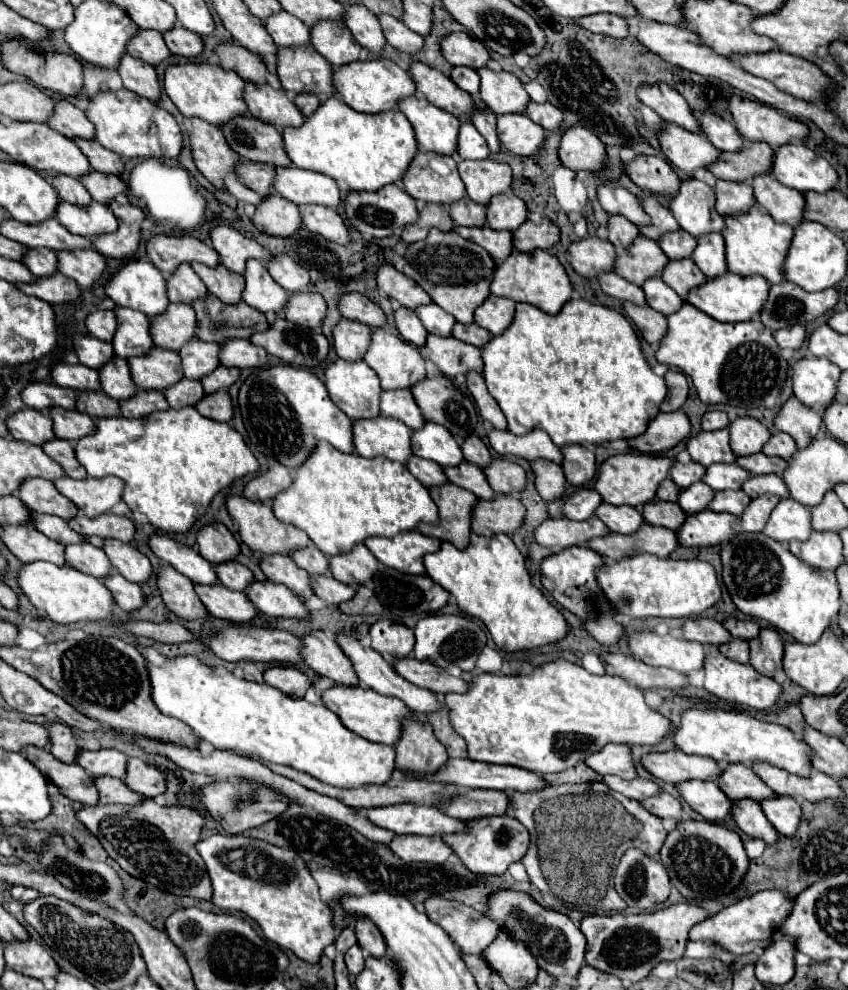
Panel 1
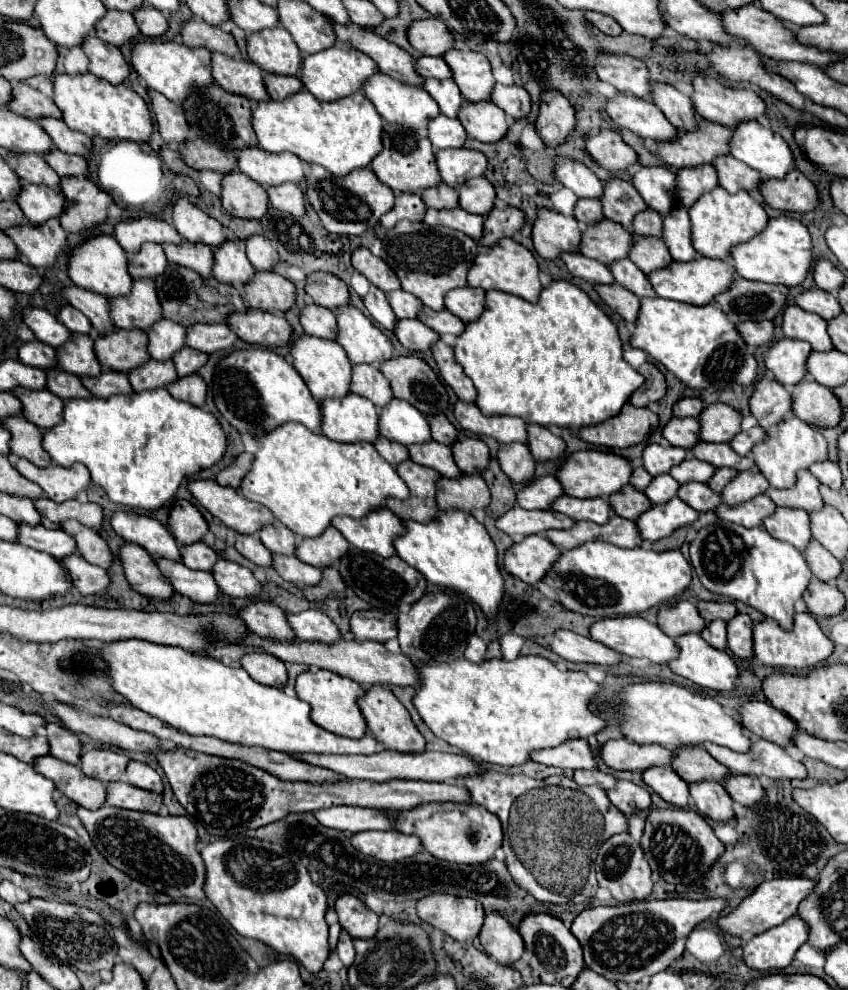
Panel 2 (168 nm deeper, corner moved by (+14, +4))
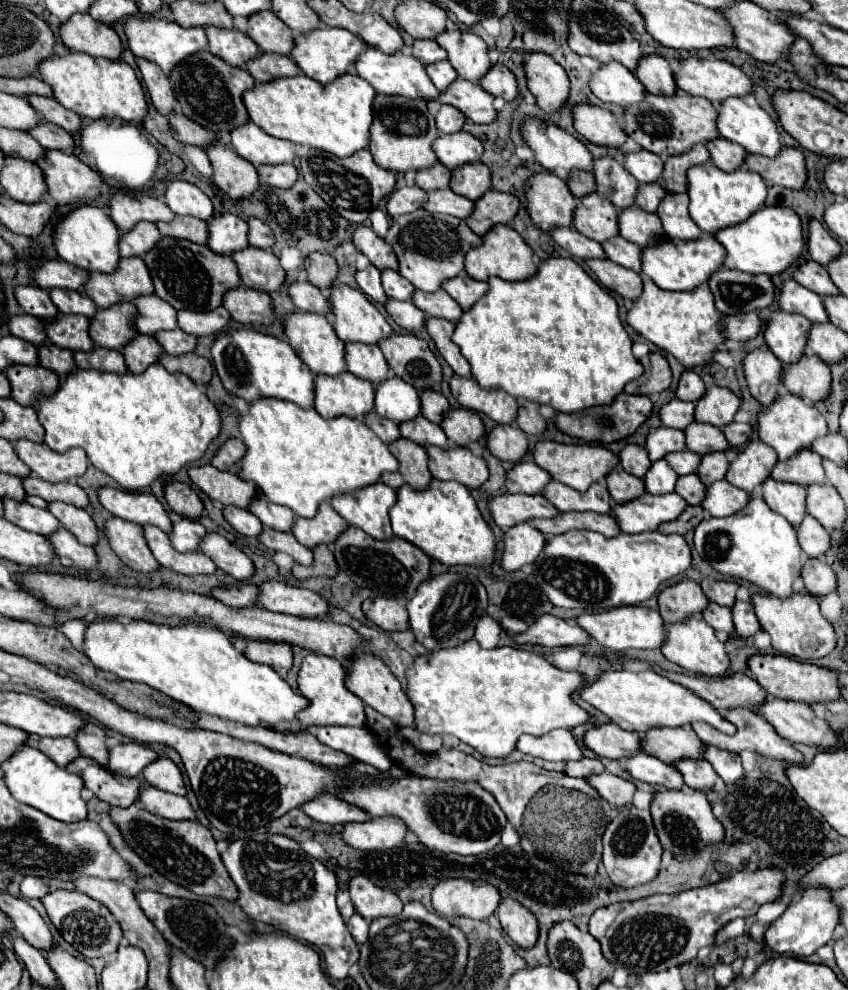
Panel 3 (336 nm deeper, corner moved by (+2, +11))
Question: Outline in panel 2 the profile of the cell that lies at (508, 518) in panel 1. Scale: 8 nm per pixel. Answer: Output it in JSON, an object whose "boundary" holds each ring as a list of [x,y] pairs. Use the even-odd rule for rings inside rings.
{"boundary":[[[463,474],[461,478],[441,476],[435,484],[437,488],[437,506],[441,510],[461,508],[471,512],[473,508],[485,508],[491,500],[489,488],[481,474]]]}

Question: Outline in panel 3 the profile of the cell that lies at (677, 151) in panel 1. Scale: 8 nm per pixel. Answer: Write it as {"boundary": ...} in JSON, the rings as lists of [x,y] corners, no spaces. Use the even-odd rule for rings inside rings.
{"boundary":[[[617,63],[603,65],[601,71],[591,77],[589,87],[601,101],[615,103],[619,107],[641,103],[649,95],[639,77],[635,77],[633,71]]]}

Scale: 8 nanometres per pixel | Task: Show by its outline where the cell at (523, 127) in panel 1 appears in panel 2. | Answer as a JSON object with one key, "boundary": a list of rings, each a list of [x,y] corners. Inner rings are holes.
{"boundary":[[[465,100],[465,104],[461,104],[461,116],[457,116],[457,120],[463,124],[467,136],[473,136],[487,144],[499,142],[507,134],[507,116],[491,102],[469,104]]]}

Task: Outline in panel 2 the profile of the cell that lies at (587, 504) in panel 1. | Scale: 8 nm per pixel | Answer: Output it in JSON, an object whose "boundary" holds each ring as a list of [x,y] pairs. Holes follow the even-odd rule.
{"boundary":[[[539,476],[517,490],[517,504],[525,510],[547,510],[551,502],[563,494],[561,484],[553,476]]]}

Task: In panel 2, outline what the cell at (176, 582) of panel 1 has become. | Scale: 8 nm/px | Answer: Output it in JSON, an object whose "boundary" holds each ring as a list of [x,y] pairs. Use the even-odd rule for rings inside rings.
{"boundary":[[[123,542],[119,548],[119,560],[123,564],[125,578],[131,588],[139,594],[169,600],[173,594],[173,586],[165,576],[155,568],[155,560],[145,548],[139,548],[133,542]]]}

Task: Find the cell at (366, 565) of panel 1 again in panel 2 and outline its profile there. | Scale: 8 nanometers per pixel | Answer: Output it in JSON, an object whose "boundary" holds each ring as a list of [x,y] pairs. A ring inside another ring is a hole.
{"boundary":[[[329,526],[321,536],[297,540],[295,556],[305,564],[325,568],[331,566],[335,560],[339,560],[347,550],[349,542],[341,536],[341,532]]]}

